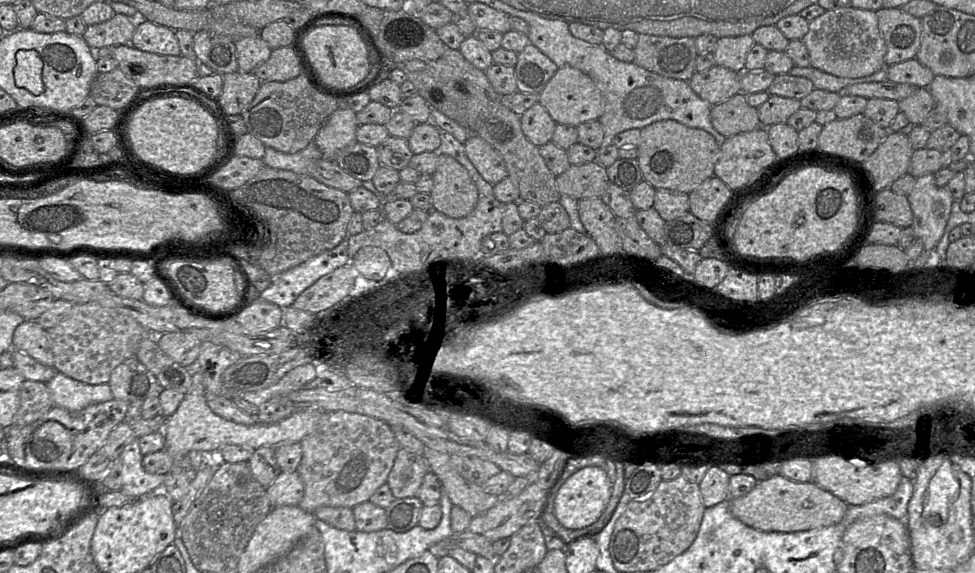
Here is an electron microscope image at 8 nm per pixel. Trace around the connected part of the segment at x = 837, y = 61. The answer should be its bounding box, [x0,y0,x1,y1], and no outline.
[802,5,885,78]

